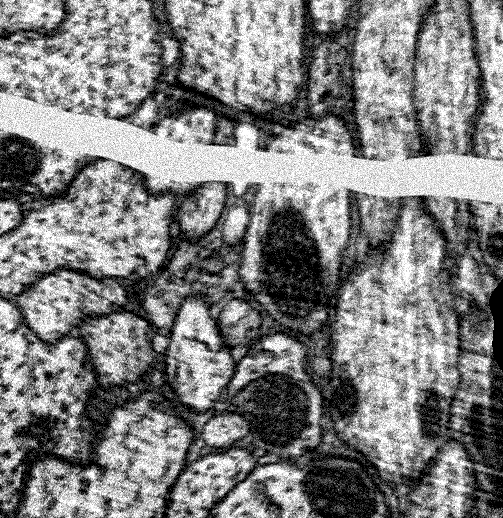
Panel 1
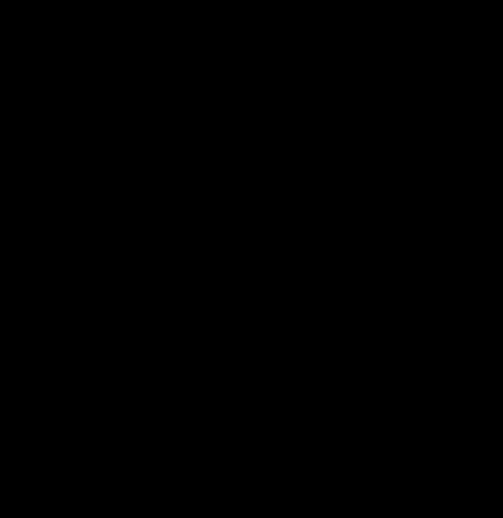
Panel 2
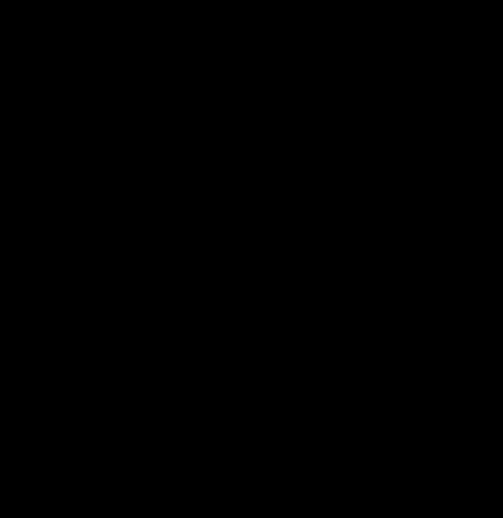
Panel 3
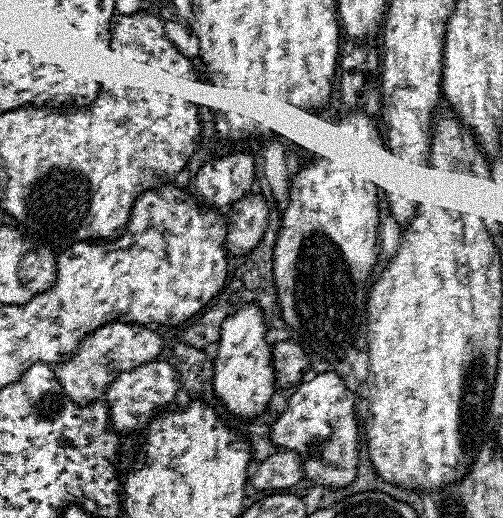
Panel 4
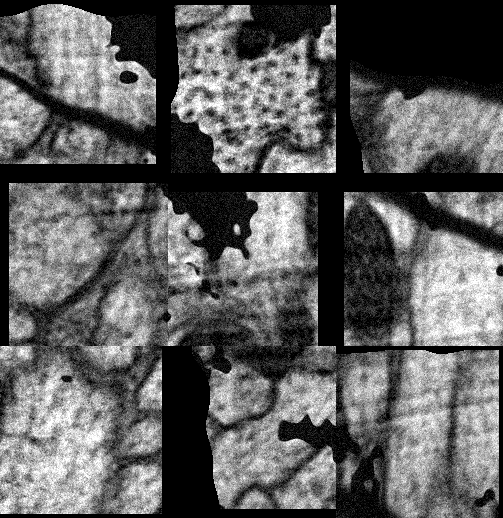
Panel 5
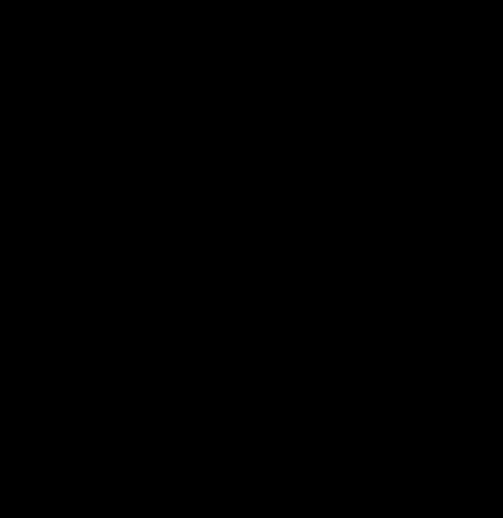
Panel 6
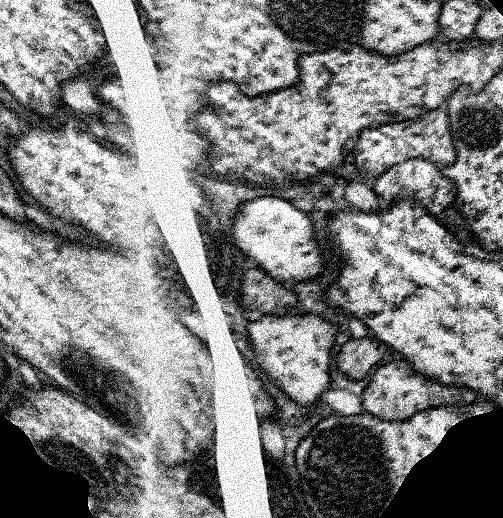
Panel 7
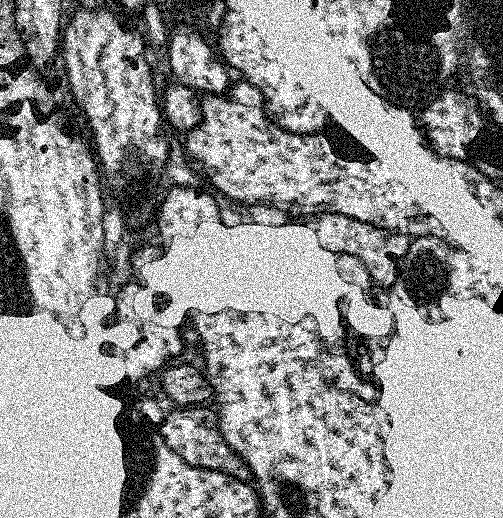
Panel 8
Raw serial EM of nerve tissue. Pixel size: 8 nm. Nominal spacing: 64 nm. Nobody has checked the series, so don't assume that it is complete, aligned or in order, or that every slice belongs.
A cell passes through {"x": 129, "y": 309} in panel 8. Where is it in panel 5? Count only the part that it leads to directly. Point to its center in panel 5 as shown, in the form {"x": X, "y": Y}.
{"x": 169, "y": 246}

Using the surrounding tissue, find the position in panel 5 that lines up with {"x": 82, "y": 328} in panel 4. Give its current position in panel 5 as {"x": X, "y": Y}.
{"x": 299, "y": 452}

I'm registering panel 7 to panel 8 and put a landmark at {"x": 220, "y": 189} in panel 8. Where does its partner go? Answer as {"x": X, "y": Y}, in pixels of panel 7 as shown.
{"x": 265, "y": 181}

